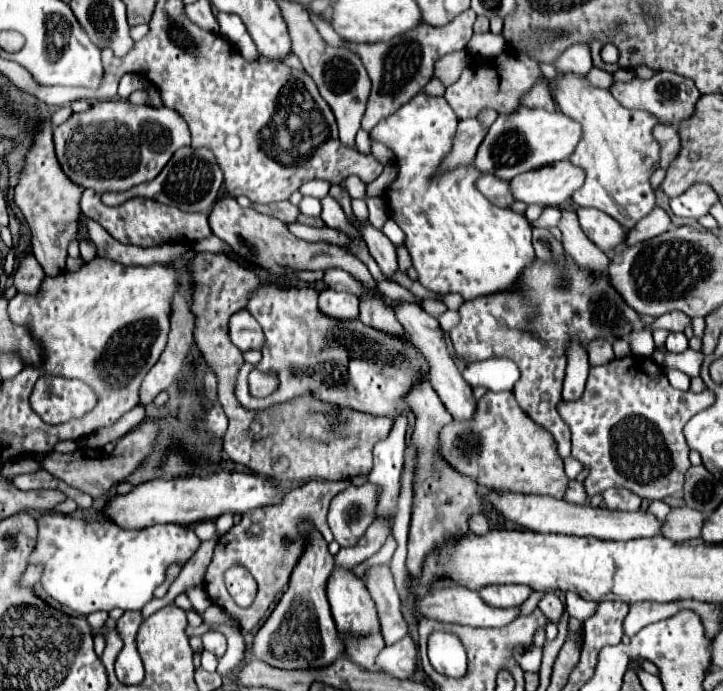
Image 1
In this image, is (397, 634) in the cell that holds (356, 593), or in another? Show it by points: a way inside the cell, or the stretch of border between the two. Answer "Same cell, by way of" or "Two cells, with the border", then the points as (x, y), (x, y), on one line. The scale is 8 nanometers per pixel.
Two cells, with the border (364, 581), (367, 590), (369, 591), (369, 594), (371, 595), (371, 598), (373, 598), (374, 603), (377, 607), (378, 618), (380, 620), (380, 631)

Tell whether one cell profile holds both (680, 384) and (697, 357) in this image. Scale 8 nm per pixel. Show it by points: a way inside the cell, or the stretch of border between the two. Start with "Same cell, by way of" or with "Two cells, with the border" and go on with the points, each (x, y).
Two cells, with the border (665, 368), (674, 368), (675, 370), (680, 370), (681, 372), (687, 374), (687, 376), (690, 376), (692, 379)

